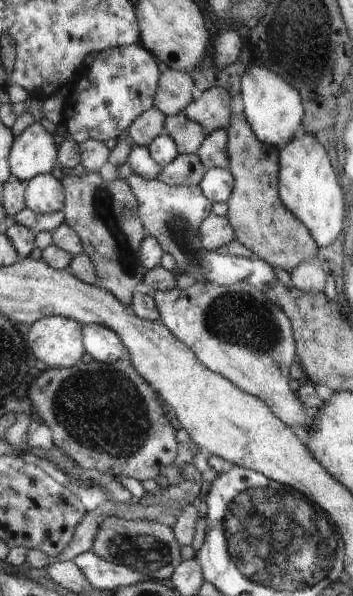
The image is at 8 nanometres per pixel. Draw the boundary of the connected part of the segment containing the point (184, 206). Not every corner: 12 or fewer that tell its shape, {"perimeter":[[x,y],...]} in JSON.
{"perimeter":[[132,171],[146,233],[190,273],[212,204],[199,186],[166,185]]}

